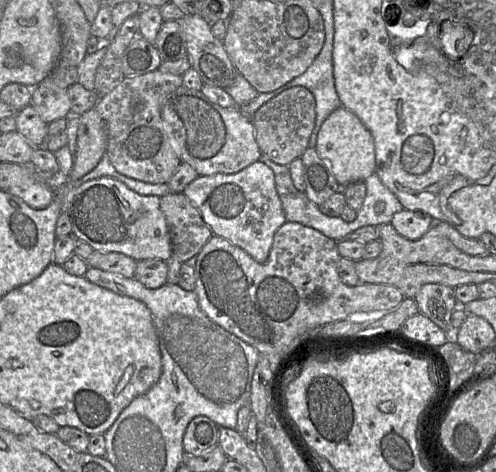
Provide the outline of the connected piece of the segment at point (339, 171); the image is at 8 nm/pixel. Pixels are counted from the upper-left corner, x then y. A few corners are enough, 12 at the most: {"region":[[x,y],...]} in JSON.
{"region":[[340,106],[321,125],[316,147],[338,184],[376,170],[374,138]]}

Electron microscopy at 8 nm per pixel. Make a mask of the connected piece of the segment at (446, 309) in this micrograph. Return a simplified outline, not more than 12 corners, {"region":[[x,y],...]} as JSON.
{"region":[[428,283],[413,299],[443,331],[457,308],[454,288]]}

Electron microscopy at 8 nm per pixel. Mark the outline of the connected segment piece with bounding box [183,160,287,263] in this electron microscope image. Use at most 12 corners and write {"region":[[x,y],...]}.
{"region":[[260,160],[183,193],[213,235],[267,260],[287,221]]}

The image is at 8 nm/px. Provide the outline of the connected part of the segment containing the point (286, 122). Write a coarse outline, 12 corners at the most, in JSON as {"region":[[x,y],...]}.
{"region":[[289,88],[252,117],[255,139],[289,165],[309,147],[316,101]]}

